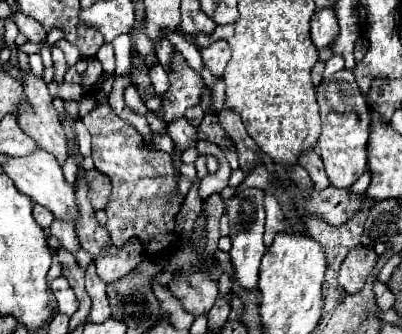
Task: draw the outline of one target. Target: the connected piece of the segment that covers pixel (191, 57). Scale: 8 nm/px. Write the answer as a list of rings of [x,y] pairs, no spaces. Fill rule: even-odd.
[[[168,33],[167,39],[170,40],[175,48],[182,53],[189,66],[200,74],[203,60],[197,46],[192,42],[187,41],[178,33]]]

